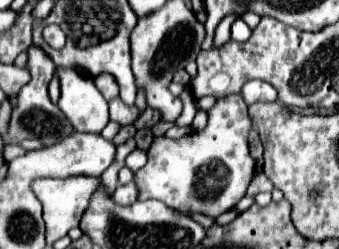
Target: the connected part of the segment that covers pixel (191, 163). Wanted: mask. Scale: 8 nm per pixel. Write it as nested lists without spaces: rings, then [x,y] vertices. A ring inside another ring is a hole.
[[[232,94],[232,96],[220,98],[207,114],[208,126],[202,132],[192,132],[178,140],[168,138],[168,136],[154,136],[154,142],[148,148],[146,166],[134,174],[140,200],[156,198],[164,202],[166,206],[176,208],[184,216],[204,214],[210,218],[218,218],[220,214],[224,214],[226,210],[230,210],[242,200],[254,176],[254,166],[256,166],[256,162],[250,156],[250,148],[248,148],[248,134],[252,130],[252,122],[248,118],[248,106],[240,94]]]

